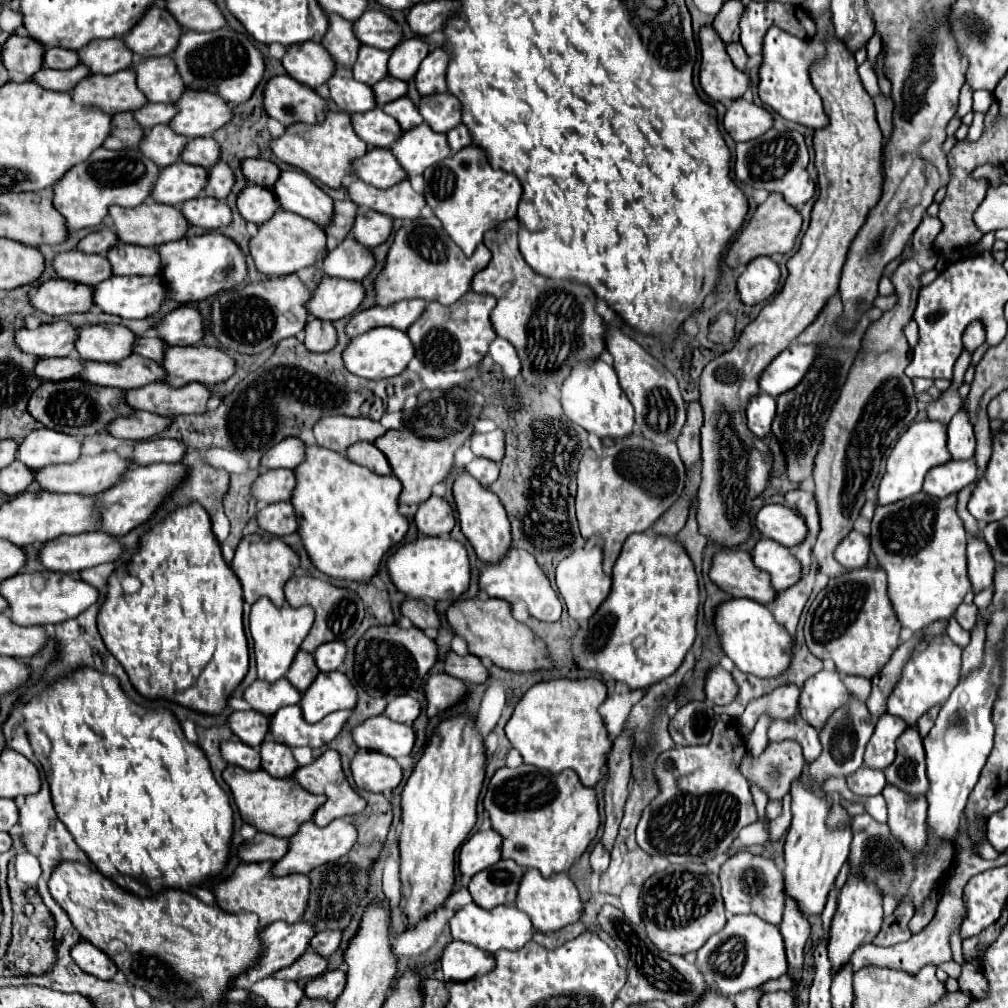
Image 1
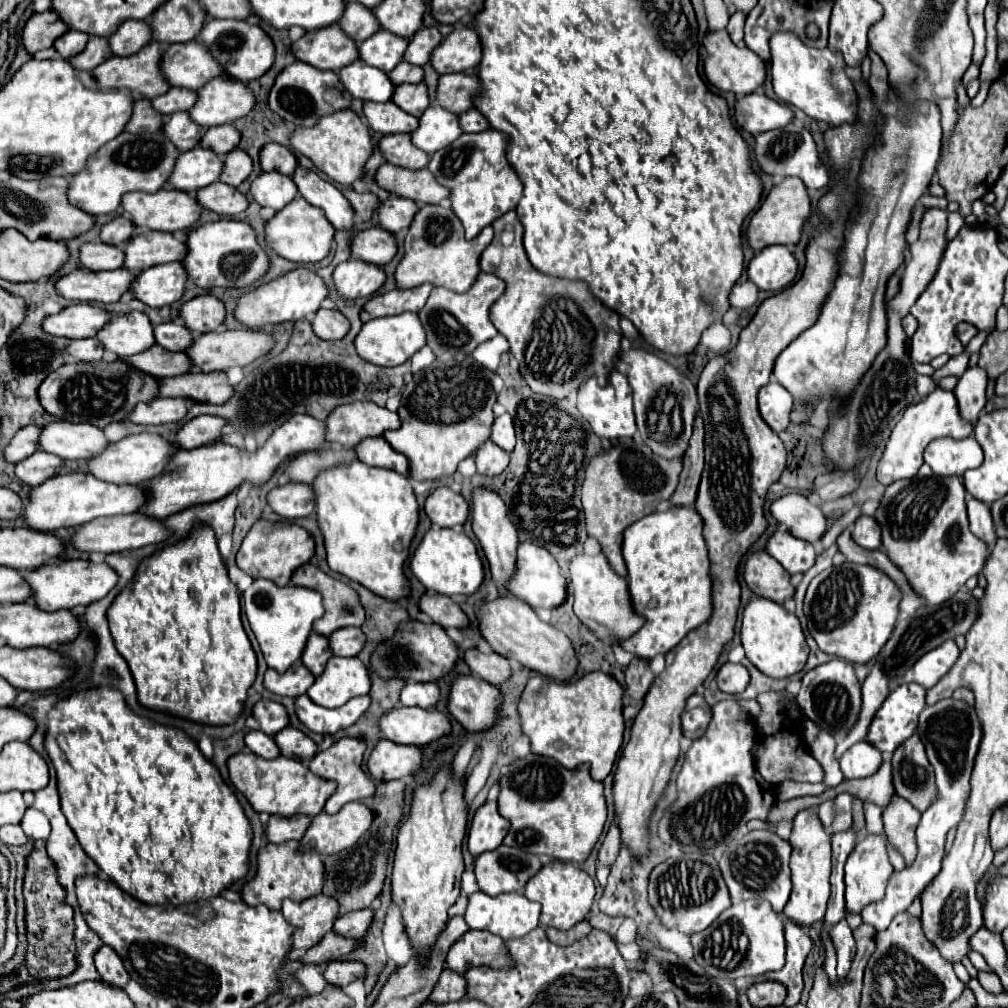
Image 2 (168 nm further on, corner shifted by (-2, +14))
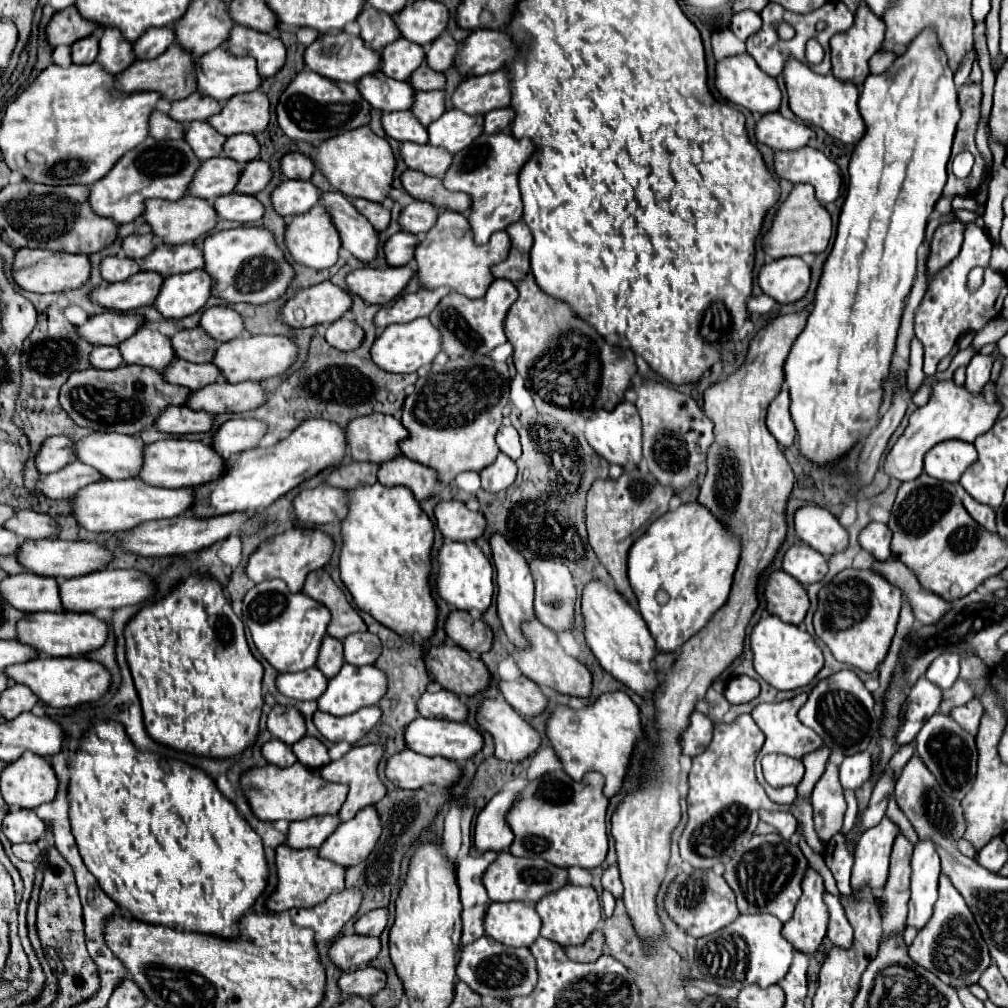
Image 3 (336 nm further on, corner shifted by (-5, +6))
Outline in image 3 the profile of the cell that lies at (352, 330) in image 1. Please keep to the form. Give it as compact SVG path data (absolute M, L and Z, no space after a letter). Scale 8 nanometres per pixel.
M447 287L437 289L421 289L417 293L409 293L405 297L399 297L393 305L381 307L373 319L377 329L385 329L391 323L409 323L417 317L425 317L433 311L433 307L449 293Z

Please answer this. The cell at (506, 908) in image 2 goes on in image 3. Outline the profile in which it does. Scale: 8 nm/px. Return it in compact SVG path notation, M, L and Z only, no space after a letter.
M489 903L485 913L485 935L507 947L529 947L541 929L541 919L533 905L513 903Z

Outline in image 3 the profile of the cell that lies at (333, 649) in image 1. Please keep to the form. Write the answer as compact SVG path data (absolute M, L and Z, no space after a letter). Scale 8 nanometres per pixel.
M353 633L343 639L343 649L347 663L355 667L373 665L381 653L381 641L373 633Z

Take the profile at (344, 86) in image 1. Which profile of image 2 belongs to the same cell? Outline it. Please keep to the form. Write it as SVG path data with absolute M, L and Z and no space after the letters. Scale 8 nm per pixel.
M362 59L344 67L340 79L352 97L362 101L390 101L396 89L384 71L366 65Z

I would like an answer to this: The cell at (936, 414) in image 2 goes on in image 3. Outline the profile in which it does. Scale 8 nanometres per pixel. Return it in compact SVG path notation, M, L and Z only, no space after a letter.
M937 381L933 385L933 395L931 395L929 403L923 407L917 407L911 413L907 429L897 439L893 449L887 453L885 465L883 465L887 477L897 479L897 481L913 481L915 477L921 475L923 457L931 447L935 447L941 441L947 441L947 439L959 439L959 441L973 443L977 439L977 435L981 435L993 427L999 411L1001 411L1001 405L999 403L989 405L985 401L983 393L973 395L965 387L957 387L953 381Z

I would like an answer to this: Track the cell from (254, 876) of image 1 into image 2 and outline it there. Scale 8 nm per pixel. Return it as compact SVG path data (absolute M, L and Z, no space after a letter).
M300 841L288 843L268 843L258 853L258 873L252 881L248 881L242 889L242 899L248 905L266 905L268 909L280 911L282 901L290 897L292 901L302 901L314 897L322 891L324 885L324 863L318 853L312 849L300 851Z

